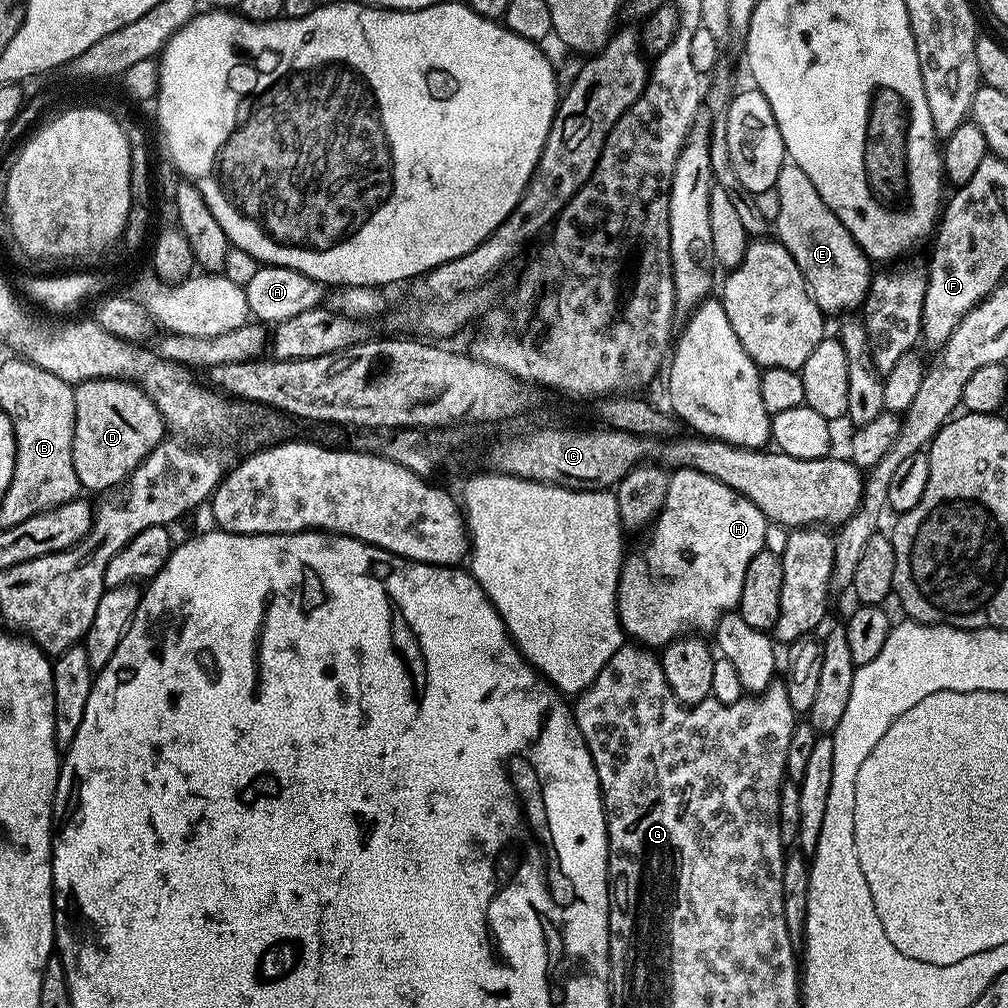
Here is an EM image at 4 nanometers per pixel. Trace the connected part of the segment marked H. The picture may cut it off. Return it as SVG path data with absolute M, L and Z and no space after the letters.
M675 469L668 478L664 505L651 525L652 537L648 540L648 549L644 552L644 560L639 560L636 556L632 556L628 560L627 557L620 566L620 581L616 587L616 613L620 619L620 627L624 629L625 637L649 650L660 650L671 640L677 640L679 636L711 633L715 629L716 623L724 617L724 613L733 611L739 605L742 582L746 578L746 566L750 566L750 558L754 558L754 554L765 551L764 539L769 523L770 521L762 514L762 510L758 510L758 506L754 506L754 502L750 502L750 498L738 494L738 490L730 490L730 486L718 482L718 478L710 478L710 474L702 474L698 470Z

